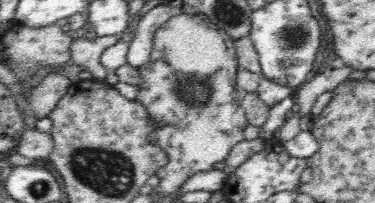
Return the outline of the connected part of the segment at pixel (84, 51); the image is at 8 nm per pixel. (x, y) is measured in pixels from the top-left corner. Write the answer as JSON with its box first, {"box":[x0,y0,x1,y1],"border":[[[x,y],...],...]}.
{"box":[71,36,121,81],"border":[[[103,36],[95,40],[85,40],[81,38],[71,44],[71,62],[72,65],[81,67],[84,76],[103,81],[109,73],[109,70],[101,63],[101,55],[108,48],[121,41],[121,36]]]}

